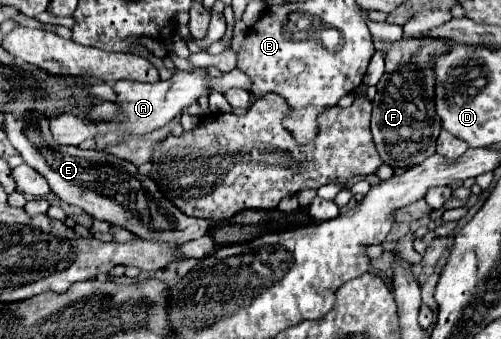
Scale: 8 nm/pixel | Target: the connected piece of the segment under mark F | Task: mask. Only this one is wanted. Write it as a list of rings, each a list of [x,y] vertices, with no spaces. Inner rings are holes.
[[[373,38],[375,48],[385,54],[385,74],[377,84],[373,98],[371,132],[379,156],[395,170],[407,170],[421,164],[435,154],[435,142],[441,132],[433,104],[433,70],[431,60],[447,52],[447,40],[433,38],[401,38],[397,42],[383,42]]]

